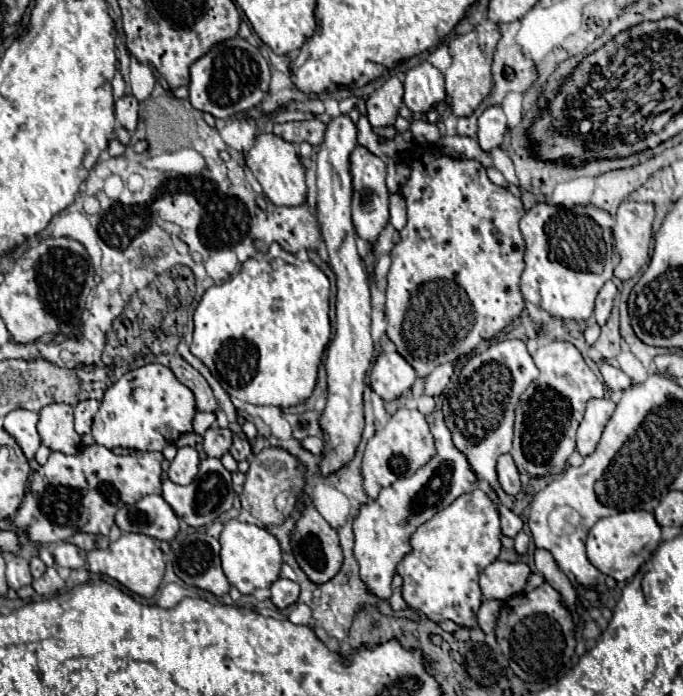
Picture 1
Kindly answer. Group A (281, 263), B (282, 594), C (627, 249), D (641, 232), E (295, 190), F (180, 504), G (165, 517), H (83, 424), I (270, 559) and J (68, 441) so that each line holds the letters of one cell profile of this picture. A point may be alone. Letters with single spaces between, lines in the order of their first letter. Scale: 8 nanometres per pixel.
A
B
C D
E
F
G
H
I
J

